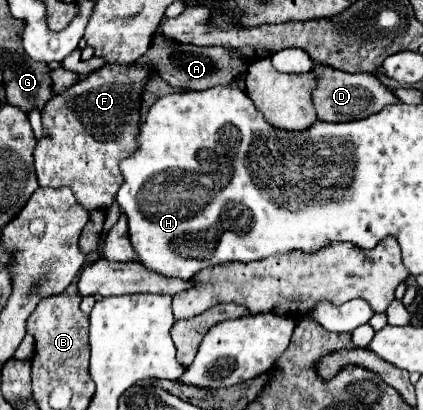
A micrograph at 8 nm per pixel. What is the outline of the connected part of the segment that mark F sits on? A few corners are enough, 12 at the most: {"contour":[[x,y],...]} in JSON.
{"contour":[[104,64],[42,112],[40,186],[112,206],[136,148],[138,64]]}

